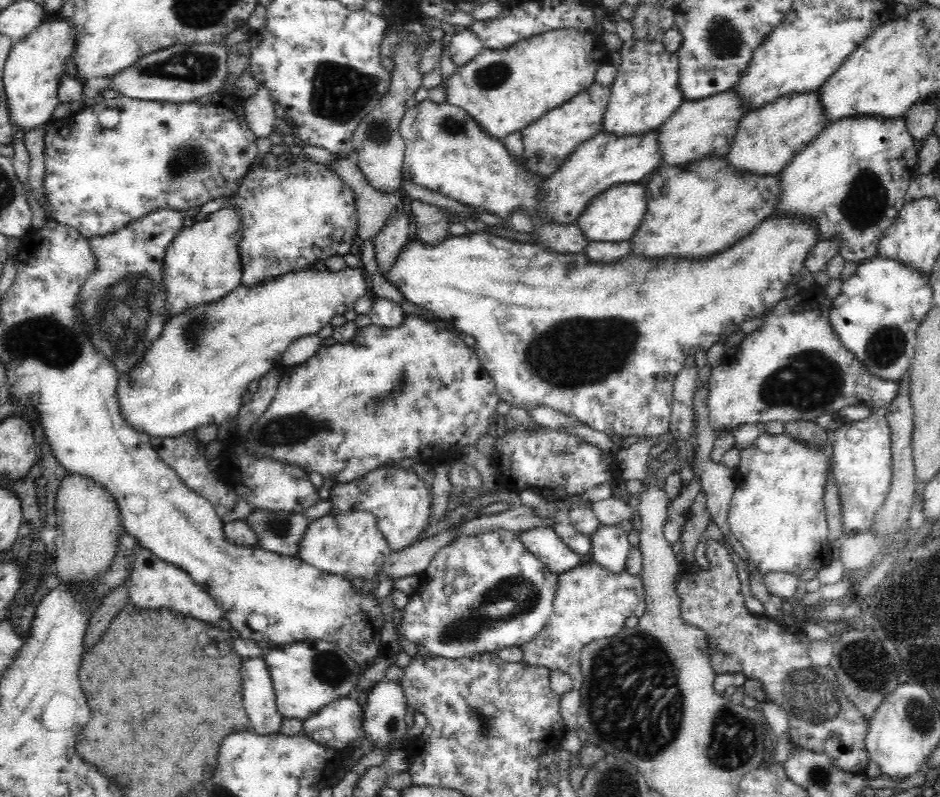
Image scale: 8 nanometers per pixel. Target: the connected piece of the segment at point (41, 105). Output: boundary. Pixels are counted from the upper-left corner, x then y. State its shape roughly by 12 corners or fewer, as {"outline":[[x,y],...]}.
{"outline":[[47,15],[12,44],[3,81],[10,124],[52,118],[75,53],[68,19]]}

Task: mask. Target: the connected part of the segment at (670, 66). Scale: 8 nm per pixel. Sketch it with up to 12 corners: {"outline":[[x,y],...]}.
{"outline":[[628,40],[603,130],[654,131],[685,101],[679,56]]}

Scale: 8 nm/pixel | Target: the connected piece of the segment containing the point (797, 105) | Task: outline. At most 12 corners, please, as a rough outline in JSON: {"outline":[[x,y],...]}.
{"outline":[[818,90],[782,96],[739,121],[724,158],[774,175],[827,123]]}

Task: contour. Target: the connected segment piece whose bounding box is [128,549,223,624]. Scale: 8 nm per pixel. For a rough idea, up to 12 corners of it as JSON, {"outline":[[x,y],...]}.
{"outline":[[151,550],[134,556],[128,602],[219,624],[202,585]]}

